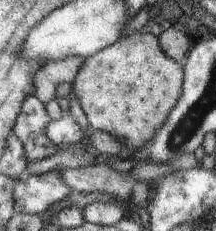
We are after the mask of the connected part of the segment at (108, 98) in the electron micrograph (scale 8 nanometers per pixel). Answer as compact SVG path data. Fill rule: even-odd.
M137 32L125 35L112 45L87 57L71 81L75 96L88 118L89 126L95 131L104 130L122 142L117 155L121 160L131 158L135 149L145 145L147 141L152 141L182 96L183 66L161 50L159 41L158 36L153 36L152 33Z

